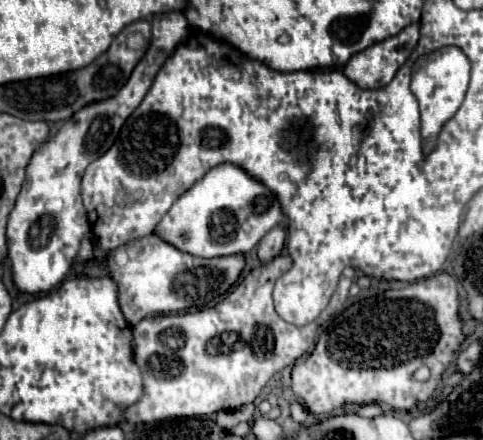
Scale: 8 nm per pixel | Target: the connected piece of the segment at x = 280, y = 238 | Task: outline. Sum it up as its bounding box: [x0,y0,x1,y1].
[257,226,285,262]

